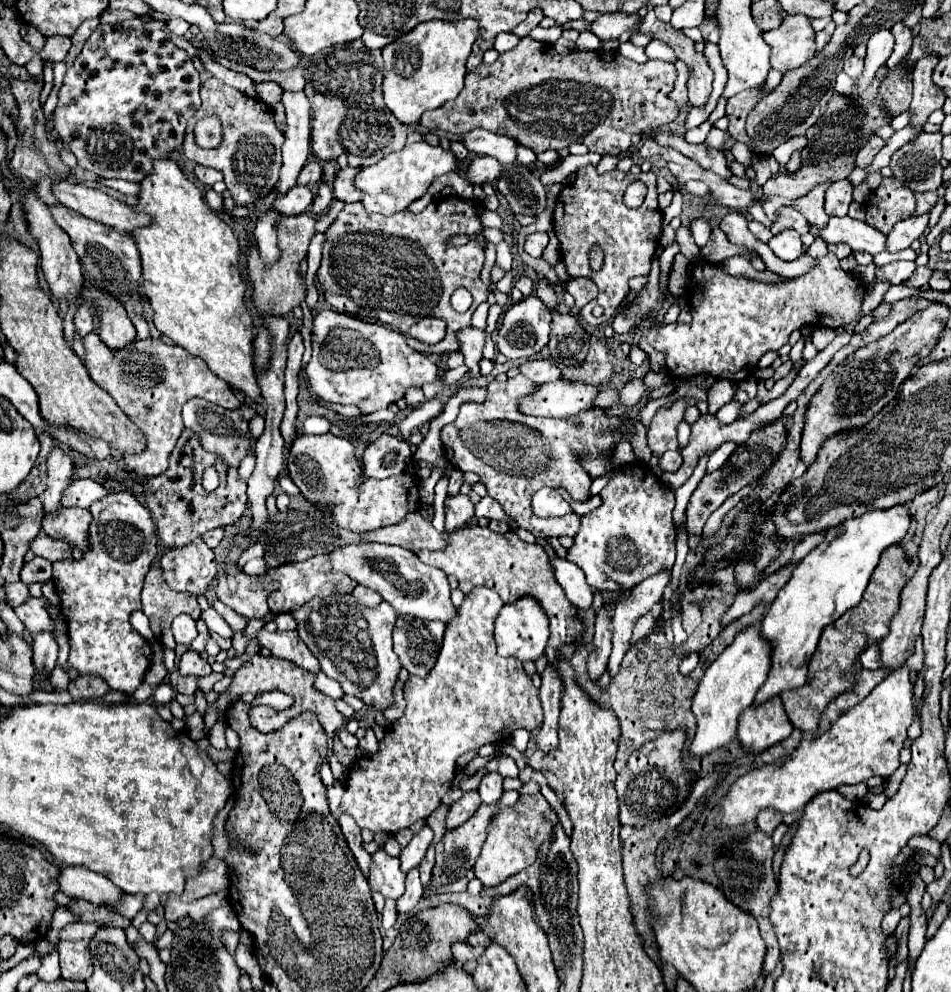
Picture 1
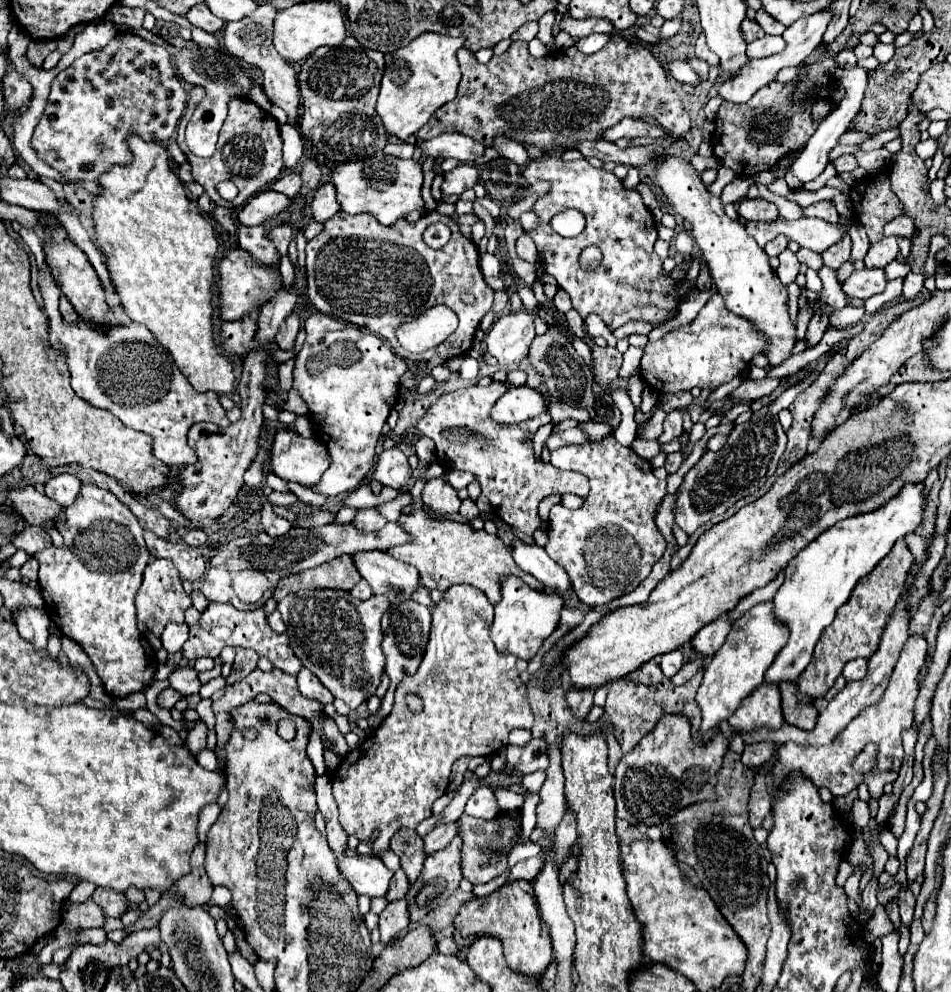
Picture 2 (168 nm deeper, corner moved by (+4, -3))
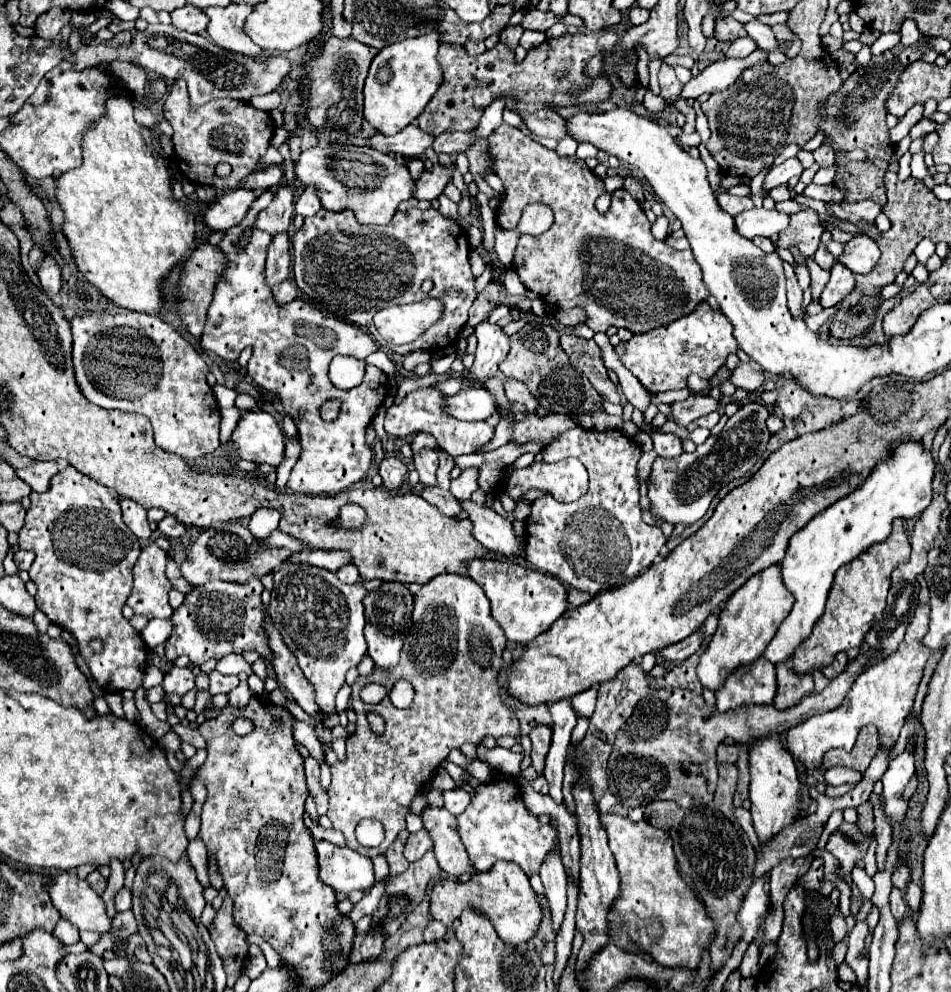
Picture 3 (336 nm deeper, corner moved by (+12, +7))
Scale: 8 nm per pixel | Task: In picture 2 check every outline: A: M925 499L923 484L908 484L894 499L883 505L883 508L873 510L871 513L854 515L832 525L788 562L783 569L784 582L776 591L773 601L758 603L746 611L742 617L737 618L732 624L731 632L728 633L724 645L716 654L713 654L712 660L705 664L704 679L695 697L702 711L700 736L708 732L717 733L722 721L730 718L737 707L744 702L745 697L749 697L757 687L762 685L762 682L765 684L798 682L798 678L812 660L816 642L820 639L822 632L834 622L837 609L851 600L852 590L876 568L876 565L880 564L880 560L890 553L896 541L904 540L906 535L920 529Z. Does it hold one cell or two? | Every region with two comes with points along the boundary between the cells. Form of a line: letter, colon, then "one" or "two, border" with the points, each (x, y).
A: two, border (772, 602), (772, 617), (788, 630), (788, 638), (763, 673), (764, 681)

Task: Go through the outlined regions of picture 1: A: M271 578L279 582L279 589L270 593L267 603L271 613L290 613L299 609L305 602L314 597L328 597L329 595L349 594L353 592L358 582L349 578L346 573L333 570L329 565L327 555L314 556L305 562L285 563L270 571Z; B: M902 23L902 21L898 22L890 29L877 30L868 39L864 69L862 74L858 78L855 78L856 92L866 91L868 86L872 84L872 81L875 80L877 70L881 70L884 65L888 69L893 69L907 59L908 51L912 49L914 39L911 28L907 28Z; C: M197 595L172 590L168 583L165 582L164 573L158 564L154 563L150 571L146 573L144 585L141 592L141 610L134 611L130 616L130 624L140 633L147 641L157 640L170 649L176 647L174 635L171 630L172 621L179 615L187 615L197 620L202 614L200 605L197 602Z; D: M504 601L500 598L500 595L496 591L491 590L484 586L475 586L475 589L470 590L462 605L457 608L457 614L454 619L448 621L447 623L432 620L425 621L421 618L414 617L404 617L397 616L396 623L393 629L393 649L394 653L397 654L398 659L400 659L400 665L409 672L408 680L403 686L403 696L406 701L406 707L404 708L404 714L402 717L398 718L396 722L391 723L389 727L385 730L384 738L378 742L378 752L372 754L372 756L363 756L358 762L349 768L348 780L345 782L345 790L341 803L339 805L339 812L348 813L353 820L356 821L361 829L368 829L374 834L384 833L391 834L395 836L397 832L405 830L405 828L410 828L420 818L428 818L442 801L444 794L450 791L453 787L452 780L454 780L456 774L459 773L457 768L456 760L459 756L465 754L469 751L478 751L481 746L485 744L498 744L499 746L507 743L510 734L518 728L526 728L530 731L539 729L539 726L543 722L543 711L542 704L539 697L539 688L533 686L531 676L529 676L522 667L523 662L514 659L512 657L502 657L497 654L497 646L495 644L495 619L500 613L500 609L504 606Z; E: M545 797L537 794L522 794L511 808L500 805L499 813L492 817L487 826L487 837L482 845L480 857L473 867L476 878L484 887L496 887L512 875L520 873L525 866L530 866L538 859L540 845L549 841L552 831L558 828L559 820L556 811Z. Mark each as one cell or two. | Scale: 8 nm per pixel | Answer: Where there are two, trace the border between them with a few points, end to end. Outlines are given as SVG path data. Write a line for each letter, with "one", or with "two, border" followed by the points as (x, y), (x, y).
A: one
B: two, border (890, 29), (894, 45), (885, 60), (886, 64)
C: two, border (140, 611), (147, 618), (148, 625), (156, 639)
D: two, border (446, 623), (437, 658), (427, 674), (425, 676), (414, 673), (409, 674)
E: one

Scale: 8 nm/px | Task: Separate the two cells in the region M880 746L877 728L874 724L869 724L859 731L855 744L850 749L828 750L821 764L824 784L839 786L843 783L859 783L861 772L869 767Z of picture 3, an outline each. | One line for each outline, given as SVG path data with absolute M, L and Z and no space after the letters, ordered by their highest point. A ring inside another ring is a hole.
M874 724L865 725L859 731L855 744L850 749L833 748L824 754L821 764L822 770L831 767L846 767L848 769L863 772L872 762L873 755L880 749L879 733Z
M831 767L831 769L823 771L824 784L826 786L839 786L843 783L857 784L859 779L861 779L861 772L846 767Z

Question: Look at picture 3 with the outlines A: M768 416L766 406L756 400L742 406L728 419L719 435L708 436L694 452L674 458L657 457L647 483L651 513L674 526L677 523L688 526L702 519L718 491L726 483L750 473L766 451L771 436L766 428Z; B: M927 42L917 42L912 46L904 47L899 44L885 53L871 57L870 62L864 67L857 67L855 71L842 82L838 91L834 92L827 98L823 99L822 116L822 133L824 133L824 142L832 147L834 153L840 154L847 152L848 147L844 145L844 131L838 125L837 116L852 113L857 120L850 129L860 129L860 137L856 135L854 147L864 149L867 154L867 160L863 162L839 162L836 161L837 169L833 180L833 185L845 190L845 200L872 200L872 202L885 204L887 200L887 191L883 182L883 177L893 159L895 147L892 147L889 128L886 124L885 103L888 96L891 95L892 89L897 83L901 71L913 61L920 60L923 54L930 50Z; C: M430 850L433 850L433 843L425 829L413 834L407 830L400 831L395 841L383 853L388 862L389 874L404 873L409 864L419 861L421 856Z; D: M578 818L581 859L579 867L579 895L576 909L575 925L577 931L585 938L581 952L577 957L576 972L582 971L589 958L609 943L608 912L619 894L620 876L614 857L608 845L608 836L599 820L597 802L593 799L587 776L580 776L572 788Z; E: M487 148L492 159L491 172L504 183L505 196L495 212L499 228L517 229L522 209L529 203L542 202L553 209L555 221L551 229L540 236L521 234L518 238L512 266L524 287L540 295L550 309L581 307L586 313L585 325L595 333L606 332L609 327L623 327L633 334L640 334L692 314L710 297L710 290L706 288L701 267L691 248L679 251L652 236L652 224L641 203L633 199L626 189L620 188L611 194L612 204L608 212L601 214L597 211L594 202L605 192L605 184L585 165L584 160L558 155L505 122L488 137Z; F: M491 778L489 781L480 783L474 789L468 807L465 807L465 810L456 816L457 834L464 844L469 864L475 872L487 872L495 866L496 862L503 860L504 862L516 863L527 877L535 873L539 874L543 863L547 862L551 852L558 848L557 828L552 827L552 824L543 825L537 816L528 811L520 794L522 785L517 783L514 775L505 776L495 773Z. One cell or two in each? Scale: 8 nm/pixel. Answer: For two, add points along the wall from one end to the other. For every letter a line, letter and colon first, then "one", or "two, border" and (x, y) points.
A: one
B: one
C: two, border (411, 834), (407, 837), (402, 852), (408, 864)
D: one
E: one
F: one

